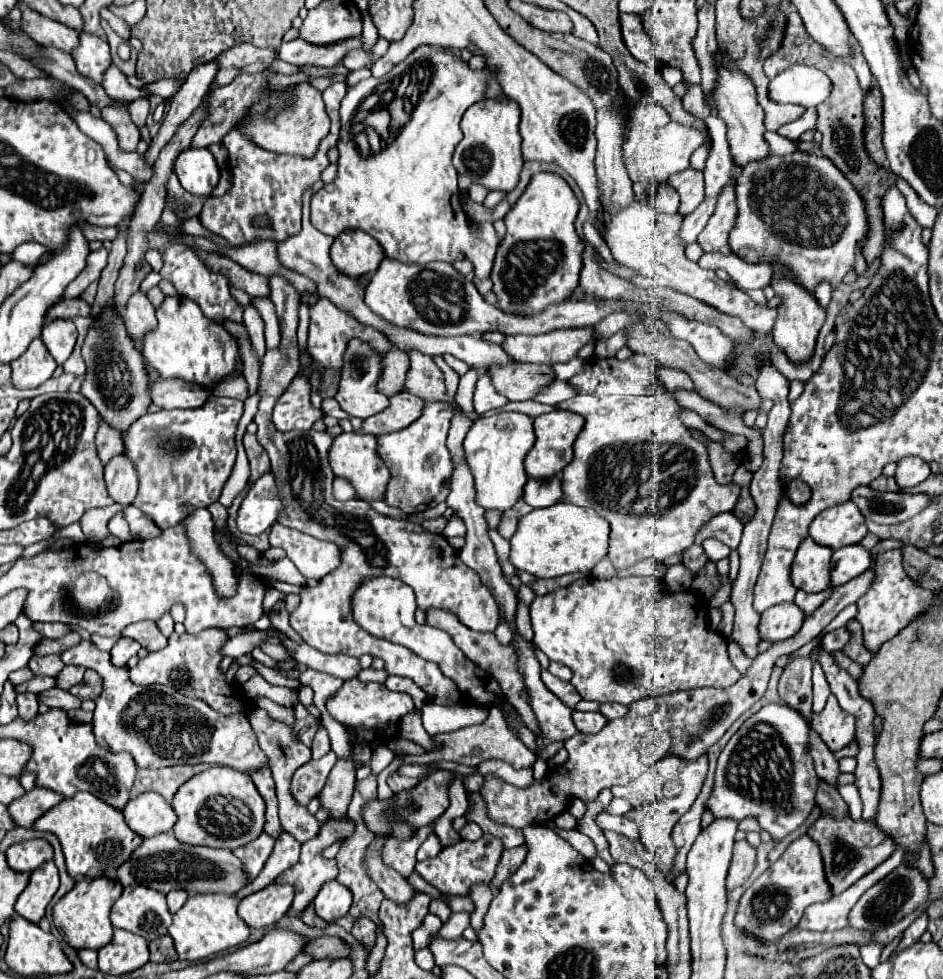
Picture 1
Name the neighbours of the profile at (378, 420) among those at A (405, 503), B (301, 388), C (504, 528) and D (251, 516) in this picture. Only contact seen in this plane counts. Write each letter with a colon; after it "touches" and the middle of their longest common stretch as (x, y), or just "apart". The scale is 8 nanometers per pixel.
A: touches (408, 424)
B: apart
C: apart
D: apart

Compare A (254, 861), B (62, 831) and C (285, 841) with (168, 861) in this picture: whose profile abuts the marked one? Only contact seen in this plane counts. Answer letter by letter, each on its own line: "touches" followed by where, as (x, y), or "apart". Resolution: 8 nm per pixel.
A: touches (238, 859)
B: touches (129, 858)
C: touches (241, 888)

